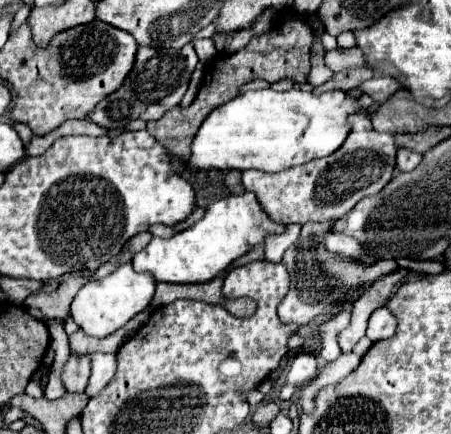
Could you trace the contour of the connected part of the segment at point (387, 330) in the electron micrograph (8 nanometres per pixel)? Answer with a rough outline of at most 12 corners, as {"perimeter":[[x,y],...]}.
{"perimeter":[[379,307],[369,317],[367,337],[379,341],[395,333],[395,317]]}

